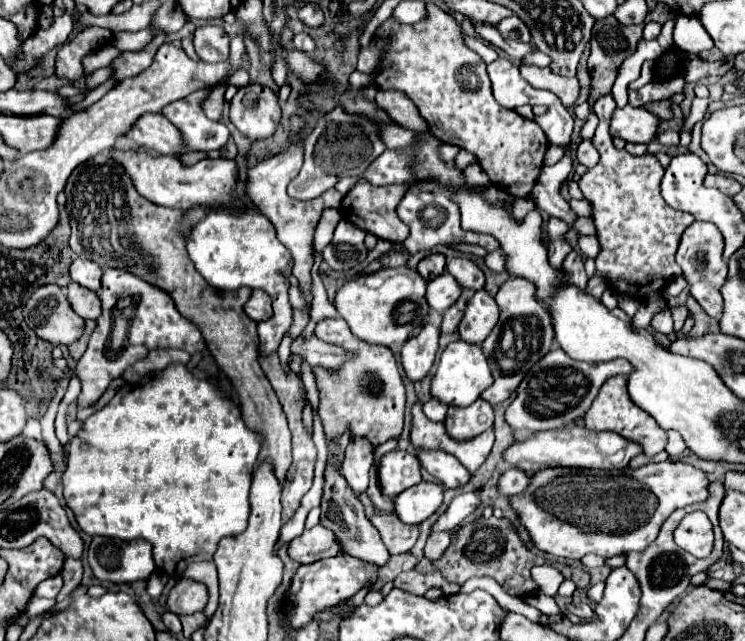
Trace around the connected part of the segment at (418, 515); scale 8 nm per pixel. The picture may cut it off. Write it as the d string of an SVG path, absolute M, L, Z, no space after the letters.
M422 481L396 497L396 515L404 523L422 523L442 505L444 489L438 483Z

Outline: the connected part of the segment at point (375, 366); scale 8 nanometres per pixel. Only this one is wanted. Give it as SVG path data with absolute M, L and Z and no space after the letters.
M322 319L314 331L322 341L340 345L346 349L352 359L344 361L338 369L312 367L316 387L318 387L318 417L322 419L322 427L326 439L340 439L346 431L352 437L366 437L374 447L398 439L404 425L404 383L400 379L394 355L388 347L370 345L356 339L344 319Z

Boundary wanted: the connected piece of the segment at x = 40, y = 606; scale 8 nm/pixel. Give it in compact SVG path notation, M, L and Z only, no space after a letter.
M32 597L30 601L28 601L28 607L26 607L26 613L30 615L30 617L36 617L36 615L40 615L40 613L44 613L48 607L50 607L52 603L48 601L48 599L38 599L38 597Z

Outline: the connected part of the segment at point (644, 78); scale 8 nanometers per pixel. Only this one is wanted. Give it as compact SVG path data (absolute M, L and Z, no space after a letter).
M648 60L645 61L641 67L641 72L640 76L638 77L638 81L632 81L629 85L629 89L632 90L638 90L647 83L651 82L652 80L652 69L655 66L655 61L654 60Z

